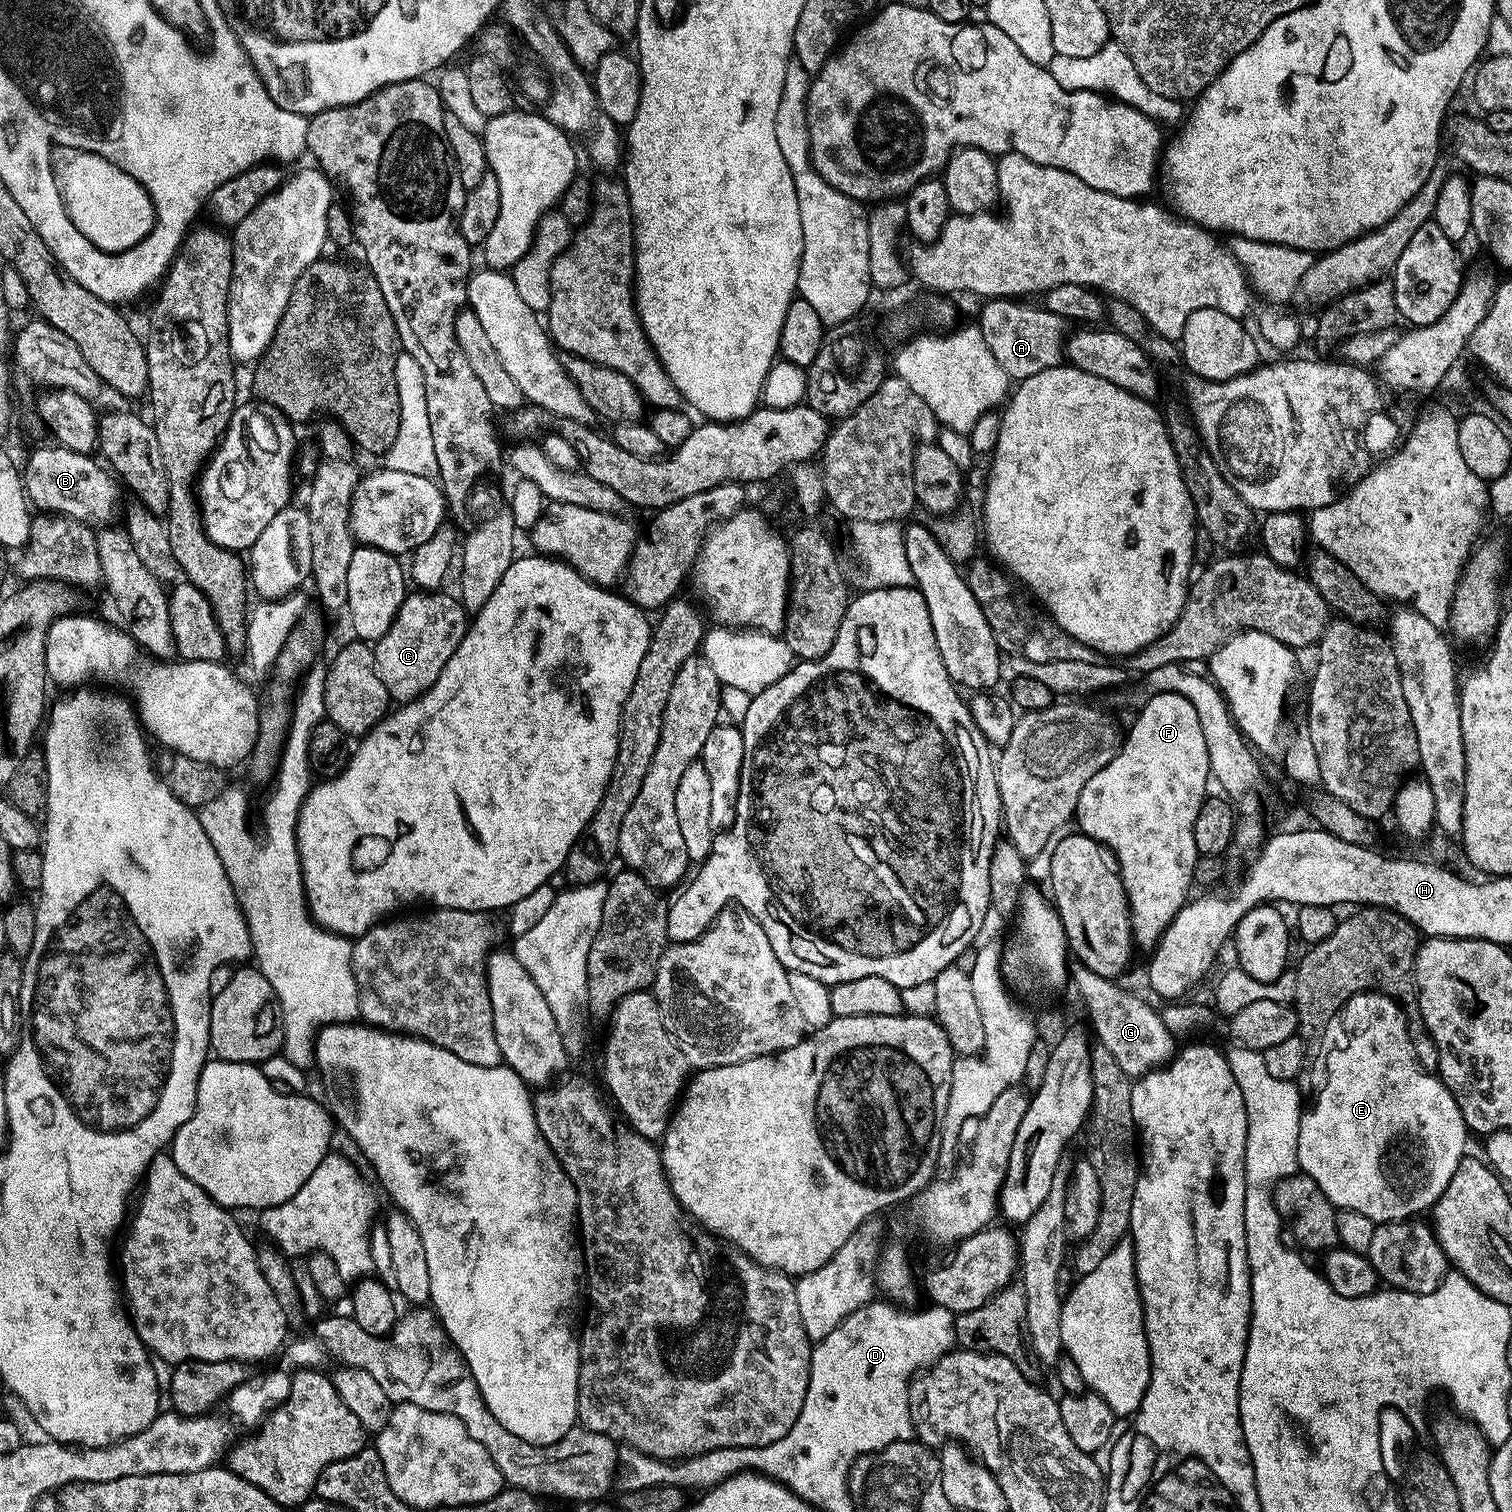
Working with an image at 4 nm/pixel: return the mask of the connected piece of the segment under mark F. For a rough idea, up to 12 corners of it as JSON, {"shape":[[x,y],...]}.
{"shape":[[1146,699],[1075,823],[1116,857],[1137,949],[1193,887],[1206,734]]}

